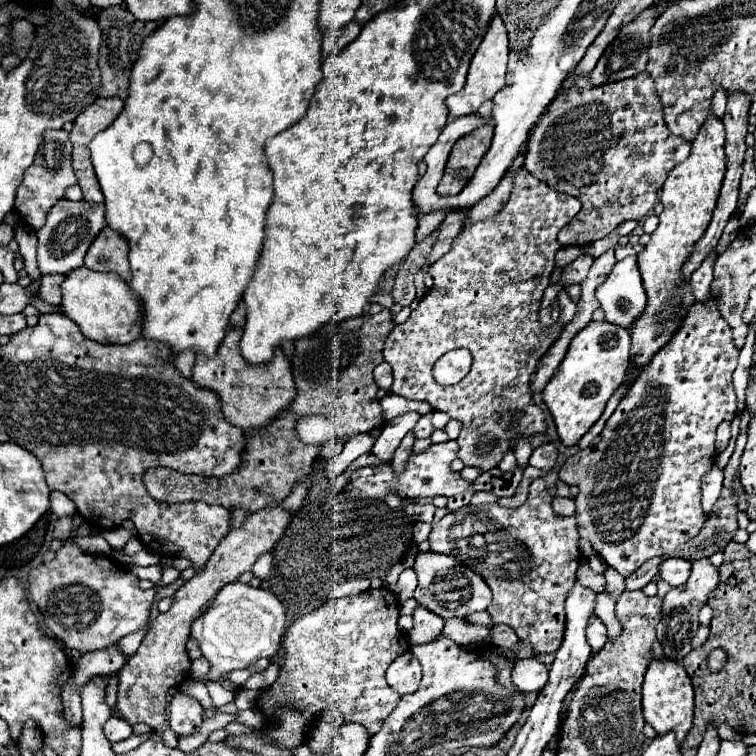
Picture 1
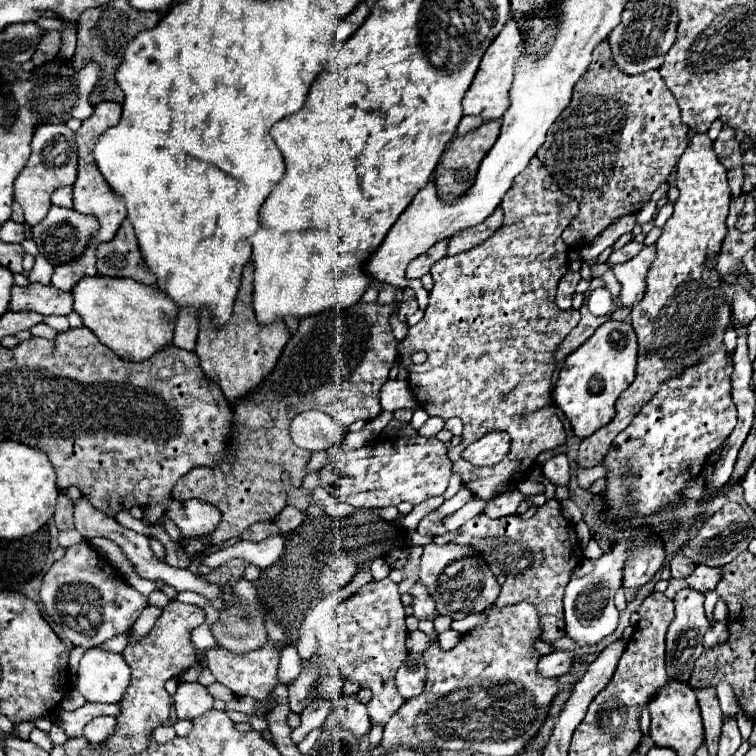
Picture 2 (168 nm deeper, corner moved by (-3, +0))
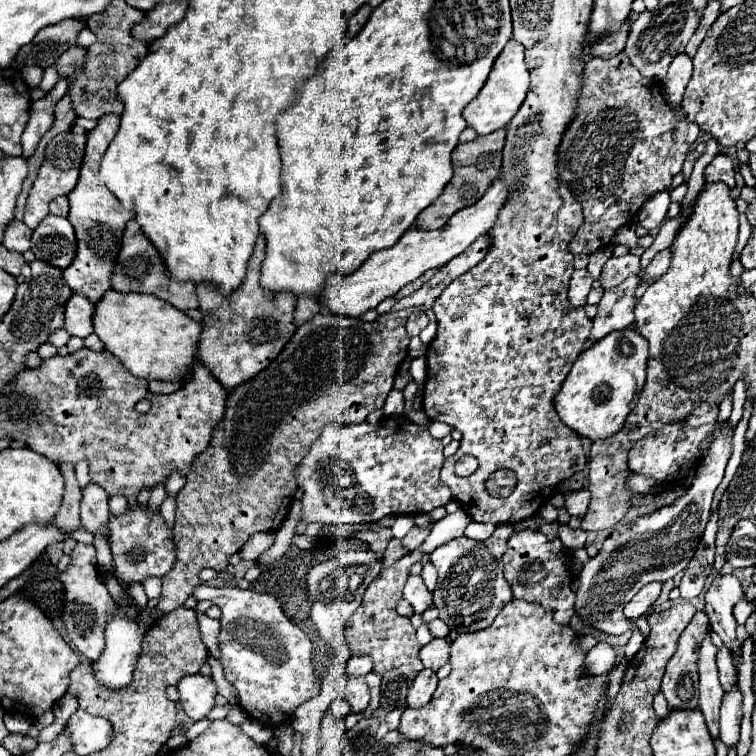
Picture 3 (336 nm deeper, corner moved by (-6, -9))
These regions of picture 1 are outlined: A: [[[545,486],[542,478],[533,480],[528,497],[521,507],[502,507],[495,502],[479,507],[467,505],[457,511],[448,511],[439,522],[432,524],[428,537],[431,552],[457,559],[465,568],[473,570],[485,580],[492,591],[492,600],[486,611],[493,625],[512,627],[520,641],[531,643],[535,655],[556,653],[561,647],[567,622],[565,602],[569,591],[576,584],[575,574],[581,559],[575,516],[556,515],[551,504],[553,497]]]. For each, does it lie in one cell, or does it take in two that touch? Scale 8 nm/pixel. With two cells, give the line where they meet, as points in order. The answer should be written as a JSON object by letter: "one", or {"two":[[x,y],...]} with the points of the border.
{"A":"one"}

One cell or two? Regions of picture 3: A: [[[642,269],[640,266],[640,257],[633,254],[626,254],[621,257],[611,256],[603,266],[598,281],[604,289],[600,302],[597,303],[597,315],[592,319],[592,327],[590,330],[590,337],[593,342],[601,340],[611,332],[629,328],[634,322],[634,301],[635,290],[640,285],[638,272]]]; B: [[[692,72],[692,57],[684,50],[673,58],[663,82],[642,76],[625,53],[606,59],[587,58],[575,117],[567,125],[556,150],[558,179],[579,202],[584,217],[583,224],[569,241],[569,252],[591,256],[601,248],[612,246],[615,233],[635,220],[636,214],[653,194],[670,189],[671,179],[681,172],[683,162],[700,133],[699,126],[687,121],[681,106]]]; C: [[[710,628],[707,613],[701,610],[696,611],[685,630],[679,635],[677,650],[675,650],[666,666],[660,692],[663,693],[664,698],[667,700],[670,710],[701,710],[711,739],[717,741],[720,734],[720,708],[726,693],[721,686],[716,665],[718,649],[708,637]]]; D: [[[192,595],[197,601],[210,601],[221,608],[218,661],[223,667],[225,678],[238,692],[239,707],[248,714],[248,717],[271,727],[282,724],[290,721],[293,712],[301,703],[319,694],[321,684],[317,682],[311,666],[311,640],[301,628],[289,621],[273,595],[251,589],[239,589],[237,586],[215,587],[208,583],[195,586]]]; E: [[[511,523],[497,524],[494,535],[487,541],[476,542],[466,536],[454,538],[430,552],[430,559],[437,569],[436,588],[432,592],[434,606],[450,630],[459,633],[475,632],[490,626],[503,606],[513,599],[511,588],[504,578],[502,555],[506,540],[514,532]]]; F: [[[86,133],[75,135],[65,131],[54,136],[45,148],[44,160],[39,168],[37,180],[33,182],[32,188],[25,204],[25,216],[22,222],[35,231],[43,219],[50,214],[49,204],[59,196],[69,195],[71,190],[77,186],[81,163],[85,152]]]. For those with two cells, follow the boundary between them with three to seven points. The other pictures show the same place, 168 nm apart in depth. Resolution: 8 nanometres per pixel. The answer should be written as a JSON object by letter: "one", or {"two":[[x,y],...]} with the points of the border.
{"A":{"two":[[637,275],[631,274],[617,285],[604,289]]},"B":{"two":[[661,82],[659,89],[662,95],[675,105],[680,105]]},"C":{"two":[[707,637],[703,639],[699,647],[697,661],[698,708]]},"D":"one","E":"one","F":"one"}

